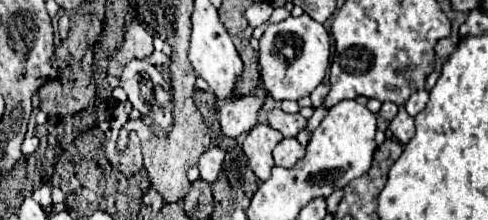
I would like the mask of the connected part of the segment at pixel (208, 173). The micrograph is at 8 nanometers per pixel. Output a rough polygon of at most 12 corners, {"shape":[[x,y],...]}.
{"shape":[[206,150],[198,160],[200,178],[214,182],[222,170],[225,151]]}

